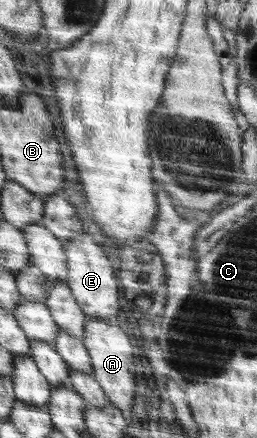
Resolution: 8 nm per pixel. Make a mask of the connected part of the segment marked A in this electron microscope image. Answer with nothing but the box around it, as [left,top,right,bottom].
[82,317,136,416]

